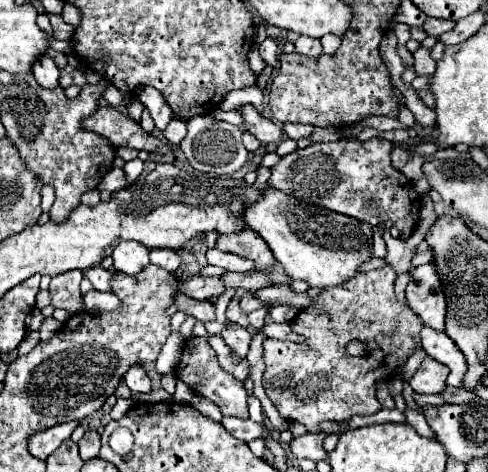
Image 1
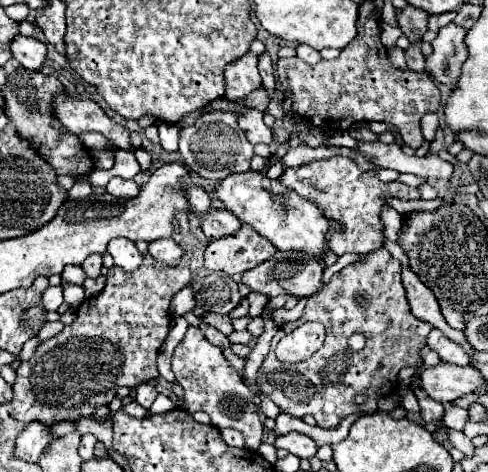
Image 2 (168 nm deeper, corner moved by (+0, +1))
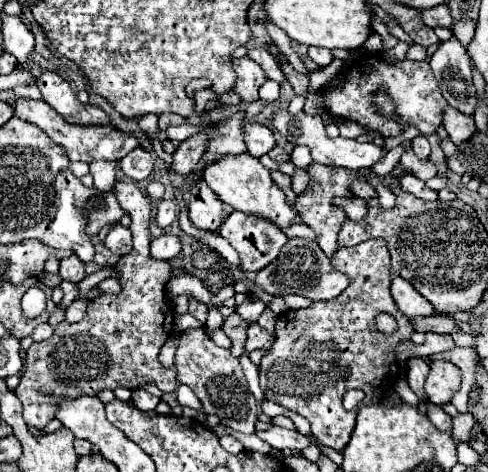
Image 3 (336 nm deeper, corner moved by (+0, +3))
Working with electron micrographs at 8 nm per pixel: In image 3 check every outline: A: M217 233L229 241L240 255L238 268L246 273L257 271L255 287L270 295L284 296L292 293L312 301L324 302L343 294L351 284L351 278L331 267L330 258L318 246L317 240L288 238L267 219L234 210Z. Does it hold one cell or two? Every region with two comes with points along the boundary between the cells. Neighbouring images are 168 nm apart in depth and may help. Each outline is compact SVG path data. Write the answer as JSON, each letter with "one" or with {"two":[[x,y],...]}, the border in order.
{"A":{"two":[[289,238],[281,247],[275,259],[257,271]]}}

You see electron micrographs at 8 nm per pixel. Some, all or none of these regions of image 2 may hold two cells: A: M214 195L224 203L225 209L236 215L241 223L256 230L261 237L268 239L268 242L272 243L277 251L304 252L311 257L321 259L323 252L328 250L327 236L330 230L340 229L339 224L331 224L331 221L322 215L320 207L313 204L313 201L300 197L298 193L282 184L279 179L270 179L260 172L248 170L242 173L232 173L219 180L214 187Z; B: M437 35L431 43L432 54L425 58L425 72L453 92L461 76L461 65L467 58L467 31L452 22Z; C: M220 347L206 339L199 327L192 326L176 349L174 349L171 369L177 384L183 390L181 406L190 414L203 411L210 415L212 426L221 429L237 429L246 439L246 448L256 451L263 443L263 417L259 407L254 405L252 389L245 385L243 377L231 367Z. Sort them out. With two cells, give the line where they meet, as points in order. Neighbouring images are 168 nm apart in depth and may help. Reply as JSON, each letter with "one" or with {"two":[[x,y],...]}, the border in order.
{"A":"one","B":"one","C":"one"}

